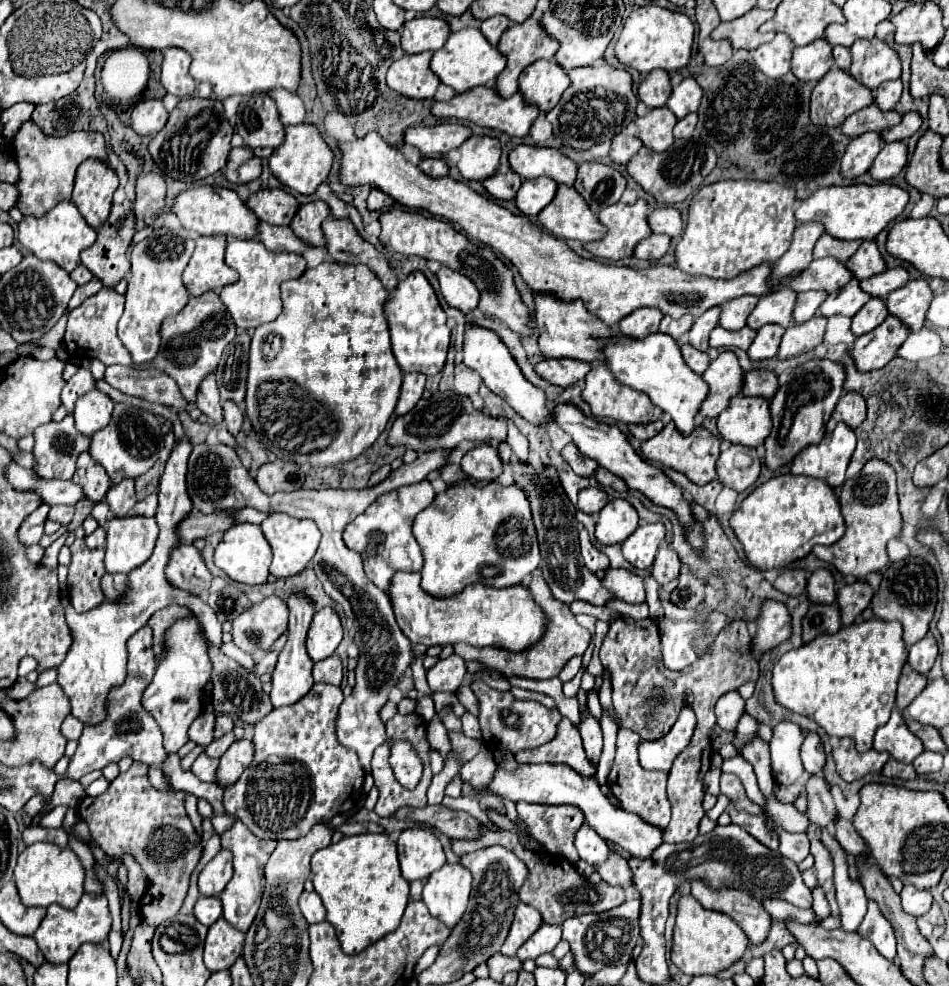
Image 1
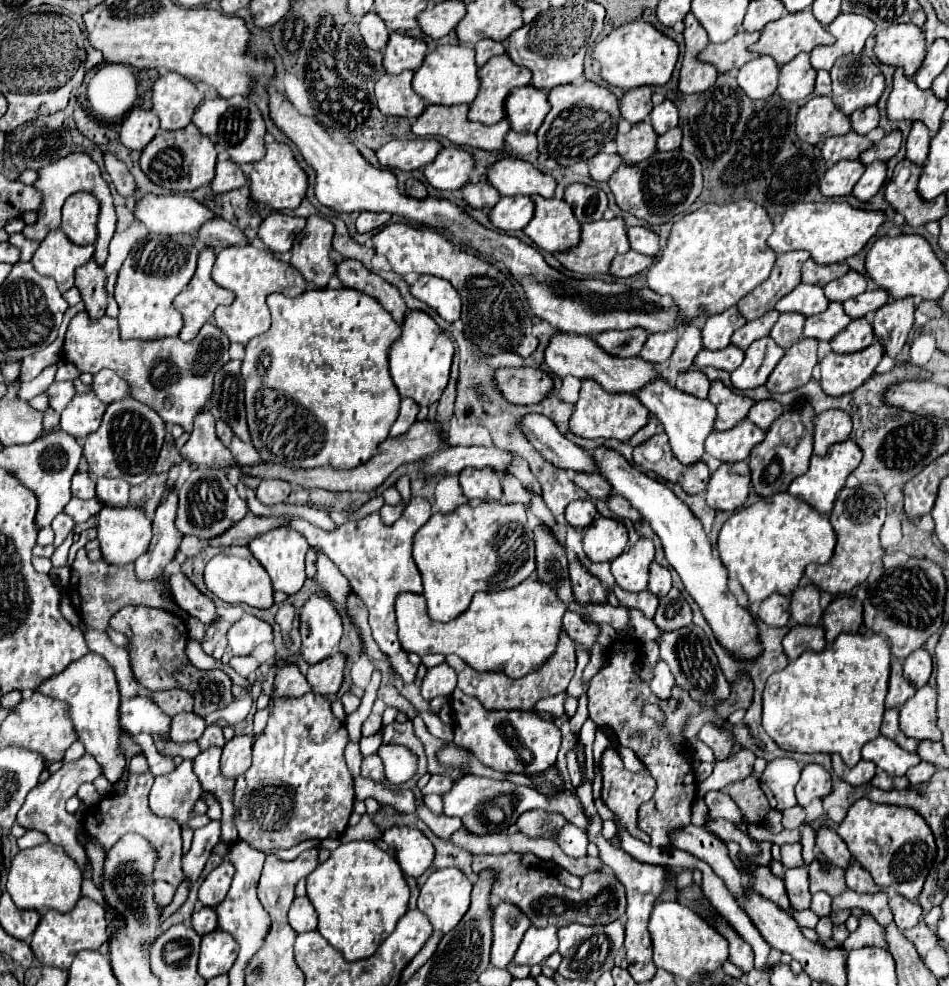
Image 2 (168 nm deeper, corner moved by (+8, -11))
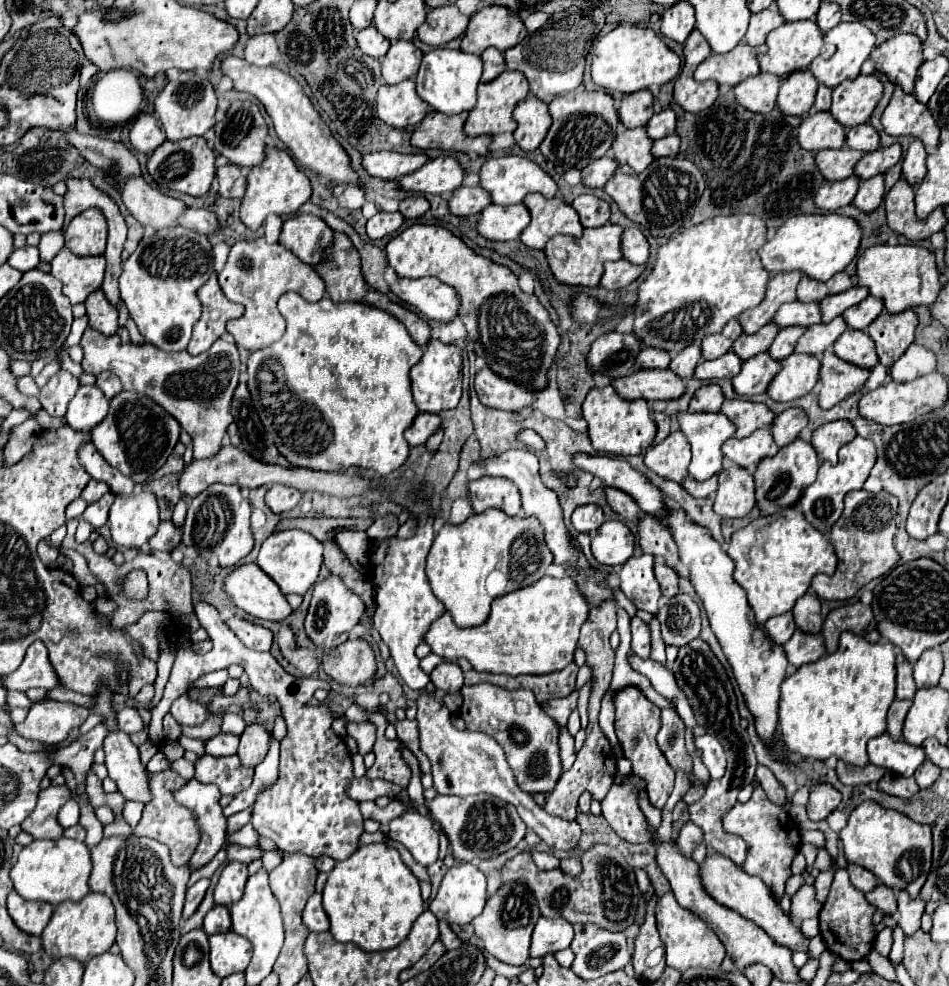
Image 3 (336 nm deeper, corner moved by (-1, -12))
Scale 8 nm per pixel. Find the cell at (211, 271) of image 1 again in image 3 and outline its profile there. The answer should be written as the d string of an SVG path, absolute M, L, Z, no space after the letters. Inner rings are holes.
M216 273L198 289L198 299L202 303L202 317L194 325L194 333L188 345L190 355L200 355L210 349L210 345L226 331L226 321L240 317L244 307L240 303L228 301L218 285Z

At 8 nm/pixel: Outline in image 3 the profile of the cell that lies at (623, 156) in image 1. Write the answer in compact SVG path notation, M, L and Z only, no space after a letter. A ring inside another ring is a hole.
M614 157L594 159L582 169L582 183L588 187L604 187L616 169L618 169L618 161Z

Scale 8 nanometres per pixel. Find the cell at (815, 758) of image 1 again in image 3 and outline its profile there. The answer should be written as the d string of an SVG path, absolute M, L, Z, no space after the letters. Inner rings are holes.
M818 783L810 789L810 799L806 805L808 817L812 821L826 819L842 801L842 795L838 789L834 789L830 783Z

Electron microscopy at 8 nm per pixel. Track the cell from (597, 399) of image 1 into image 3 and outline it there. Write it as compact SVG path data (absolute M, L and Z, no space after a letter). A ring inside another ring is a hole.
M612 385L592 387L582 403L582 415L588 423L588 437L592 447L602 453L612 455L636 455L644 445L650 445L656 435L656 423L646 399L626 401L616 395Z

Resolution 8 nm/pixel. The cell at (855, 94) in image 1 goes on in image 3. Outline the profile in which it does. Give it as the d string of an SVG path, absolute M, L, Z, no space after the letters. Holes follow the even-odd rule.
M816 111L802 121L798 129L798 143L810 151L826 147L840 149L846 143L846 127L832 119L830 111Z

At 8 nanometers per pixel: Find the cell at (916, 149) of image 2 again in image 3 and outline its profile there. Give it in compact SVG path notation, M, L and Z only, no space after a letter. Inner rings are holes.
M912 139L906 157L902 161L902 175L912 185L920 185L920 181L926 177L926 147L924 143L918 143L918 139Z

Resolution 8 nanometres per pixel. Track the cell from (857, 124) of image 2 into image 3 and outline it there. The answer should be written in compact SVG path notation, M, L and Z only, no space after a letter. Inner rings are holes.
M864 123L864 125L848 129L846 145L852 149L862 149L862 151L870 153L870 151L876 151L880 147L880 135L870 123Z

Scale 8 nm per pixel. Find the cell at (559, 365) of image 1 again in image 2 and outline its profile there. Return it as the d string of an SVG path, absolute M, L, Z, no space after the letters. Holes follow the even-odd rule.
M501 366L493 374L495 388L503 394L503 398L511 404L537 404L541 402L553 388L553 380L539 368L529 366Z

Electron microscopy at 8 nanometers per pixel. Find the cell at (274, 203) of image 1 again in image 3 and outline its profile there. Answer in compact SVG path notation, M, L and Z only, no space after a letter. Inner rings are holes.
M294 215L284 221L278 243L304 263L316 265L322 259L322 249L332 243L332 229L316 215Z

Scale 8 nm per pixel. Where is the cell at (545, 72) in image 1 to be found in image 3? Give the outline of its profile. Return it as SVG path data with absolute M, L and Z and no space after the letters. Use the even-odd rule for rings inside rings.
M528 95L524 101L520 101L514 109L514 119L518 123L514 131L516 143L524 151L534 151L546 137L550 129L550 113L548 105L542 103L540 99L534 99L534 95Z

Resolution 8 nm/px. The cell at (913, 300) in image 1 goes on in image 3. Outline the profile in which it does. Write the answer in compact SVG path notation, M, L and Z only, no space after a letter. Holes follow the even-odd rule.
M906 309L898 315L882 313L870 323L868 333L876 343L876 351L884 367L892 367L898 357L904 355L904 351L914 341L916 325L918 317L912 309Z

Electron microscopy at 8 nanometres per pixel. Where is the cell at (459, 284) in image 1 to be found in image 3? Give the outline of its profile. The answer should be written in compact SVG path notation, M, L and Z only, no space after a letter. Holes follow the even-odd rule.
M420 277L412 281L402 279L400 283L394 283L390 287L404 303L414 305L428 319L448 323L458 317L458 293L454 291L454 287L434 277Z

